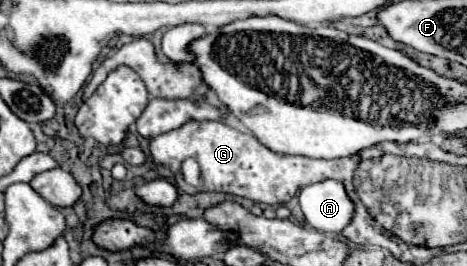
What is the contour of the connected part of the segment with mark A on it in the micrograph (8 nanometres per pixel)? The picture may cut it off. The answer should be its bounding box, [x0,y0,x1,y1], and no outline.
[299,180,355,234]

